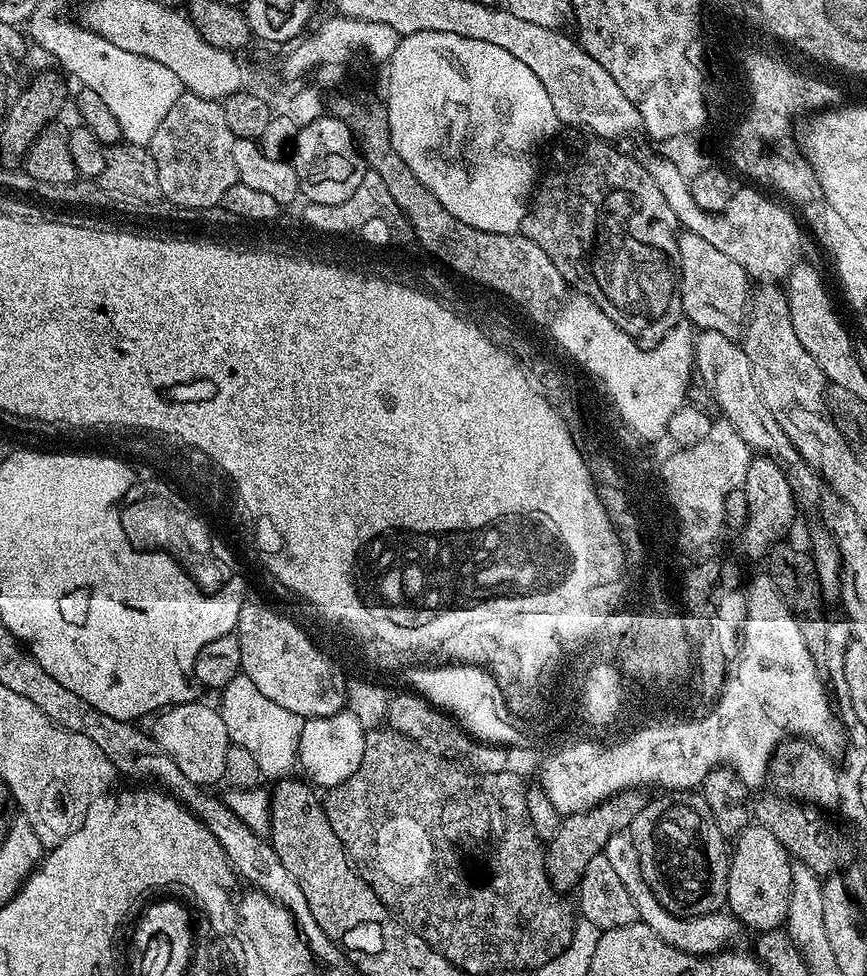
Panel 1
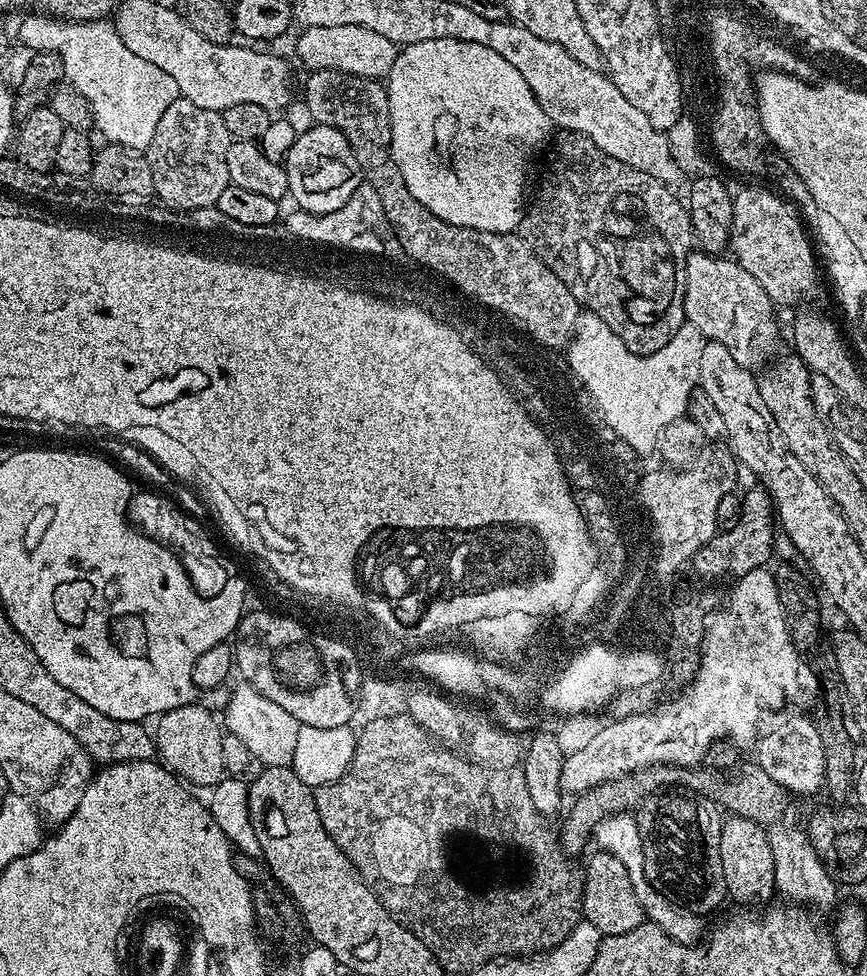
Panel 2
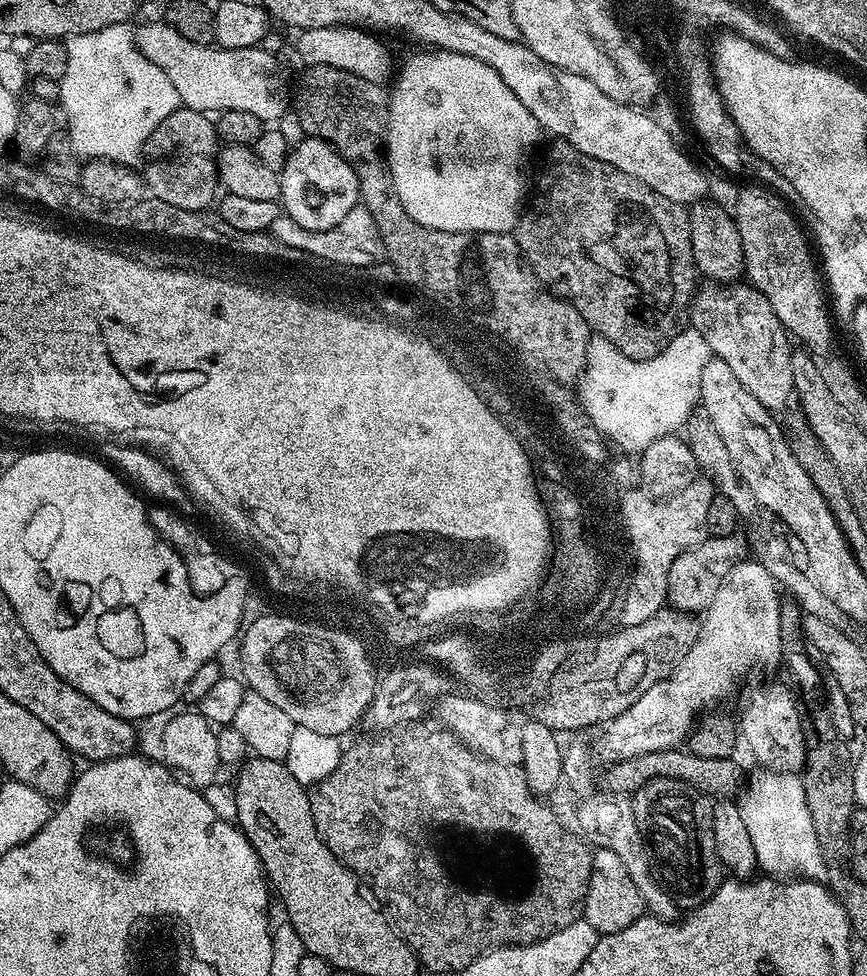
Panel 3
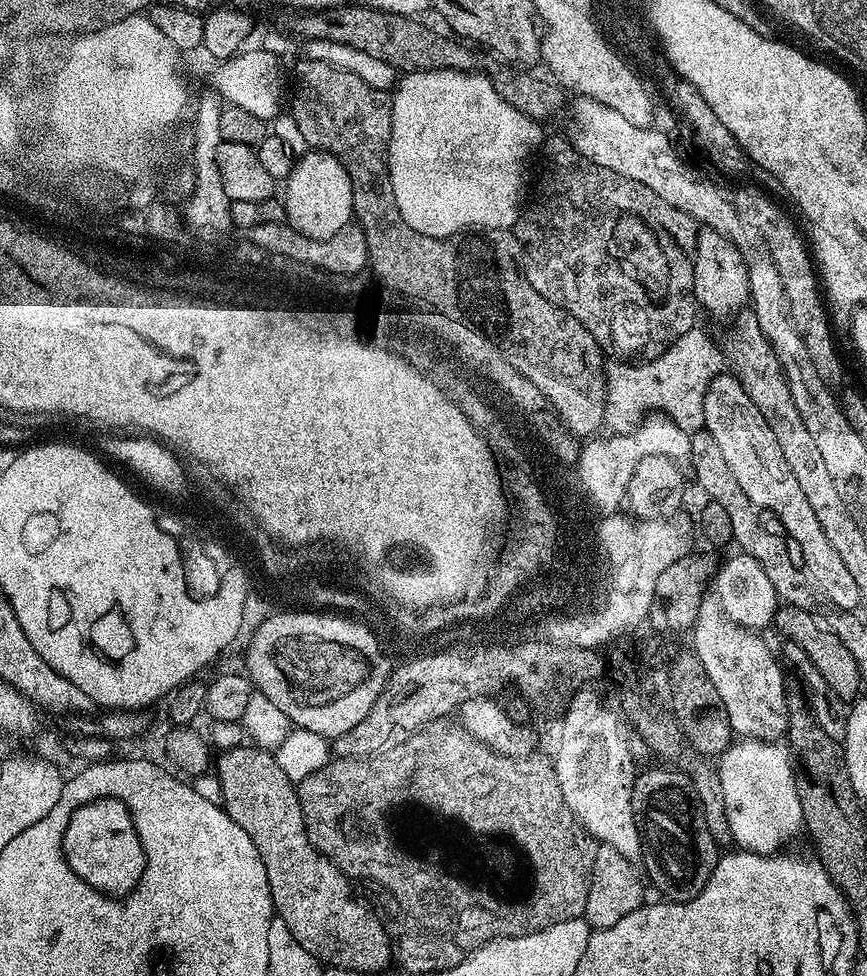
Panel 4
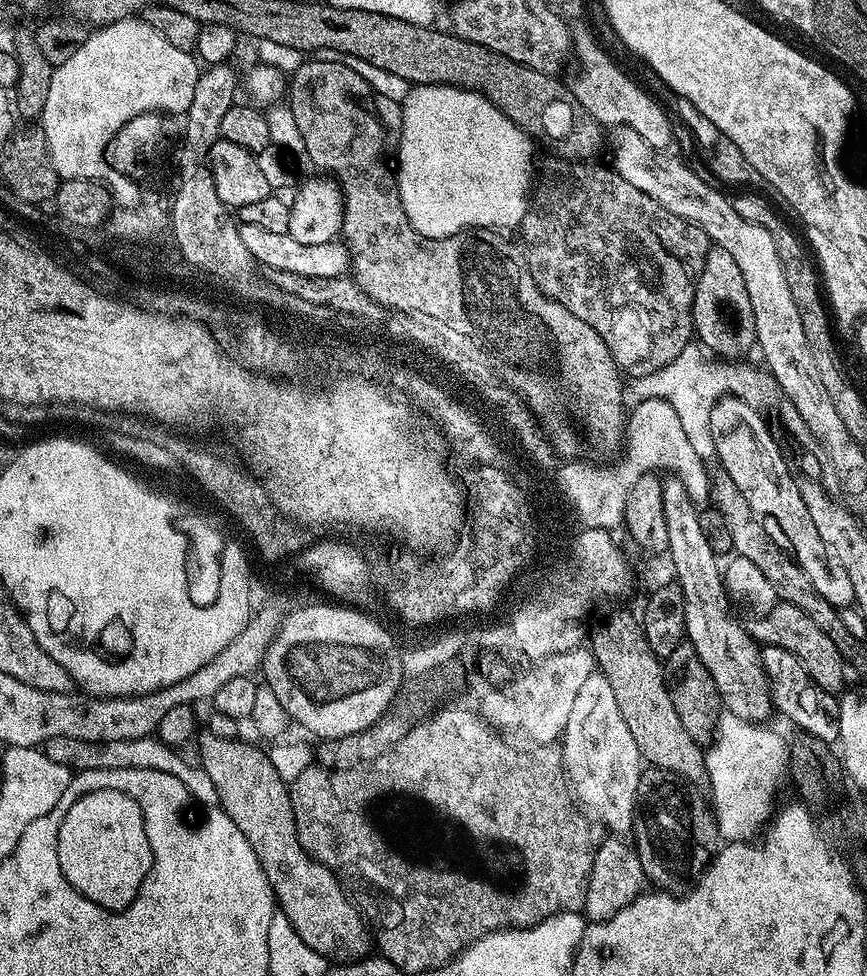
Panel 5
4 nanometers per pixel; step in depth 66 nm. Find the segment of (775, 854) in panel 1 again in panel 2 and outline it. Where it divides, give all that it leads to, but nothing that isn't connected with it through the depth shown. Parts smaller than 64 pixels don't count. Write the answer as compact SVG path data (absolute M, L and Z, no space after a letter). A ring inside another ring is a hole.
M729 815L720 826L718 854L722 854L722 878L726 878L726 890L731 899L740 904L760 904L768 895L773 895L776 887L774 878L774 854L770 850L768 832L765 825L755 824L750 818Z

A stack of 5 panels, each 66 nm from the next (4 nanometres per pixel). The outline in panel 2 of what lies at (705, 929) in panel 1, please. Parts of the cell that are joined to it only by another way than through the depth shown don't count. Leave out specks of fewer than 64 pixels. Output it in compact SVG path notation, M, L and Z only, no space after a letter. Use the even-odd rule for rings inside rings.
M627 812L609 814L605 820L598 822L598 826L594 829L594 844L599 851L614 854L614 858L618 858L618 862L622 862L622 867L626 870L627 877L630 878L630 886L634 886L634 895L642 906L647 923L658 926L658 930L662 930L662 934L674 938L674 942L679 944L701 943L702 937L705 935L704 924L700 921L703 919L697 913L670 902L670 898L666 898L661 892L654 890L654 886L646 878L642 838L638 834L635 815Z

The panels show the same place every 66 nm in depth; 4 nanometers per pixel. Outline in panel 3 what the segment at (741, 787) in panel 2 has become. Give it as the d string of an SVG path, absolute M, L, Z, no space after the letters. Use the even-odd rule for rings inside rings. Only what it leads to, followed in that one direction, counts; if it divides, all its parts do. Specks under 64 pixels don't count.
M667 748L657 752L647 752L629 760L617 760L608 772L608 784L613 793L635 794L645 782L654 778L674 778L678 782L686 782L692 788L697 788L709 798L732 798L737 795L736 783L740 776L732 769L731 759L718 757L700 757L689 750Z

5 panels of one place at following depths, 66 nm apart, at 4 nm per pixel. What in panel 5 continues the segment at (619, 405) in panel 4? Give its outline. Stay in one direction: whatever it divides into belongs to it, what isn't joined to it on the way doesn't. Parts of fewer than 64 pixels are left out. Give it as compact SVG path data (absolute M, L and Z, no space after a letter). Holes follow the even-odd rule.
M689 342L682 354L674 358L674 362L670 362L654 374L639 377L635 381L637 397L668 400L670 406L674 406L674 410L677 411L694 450L701 454L712 454L716 451L716 443L710 430L710 414L716 401L729 391L727 367L727 363L709 358L699 343Z

